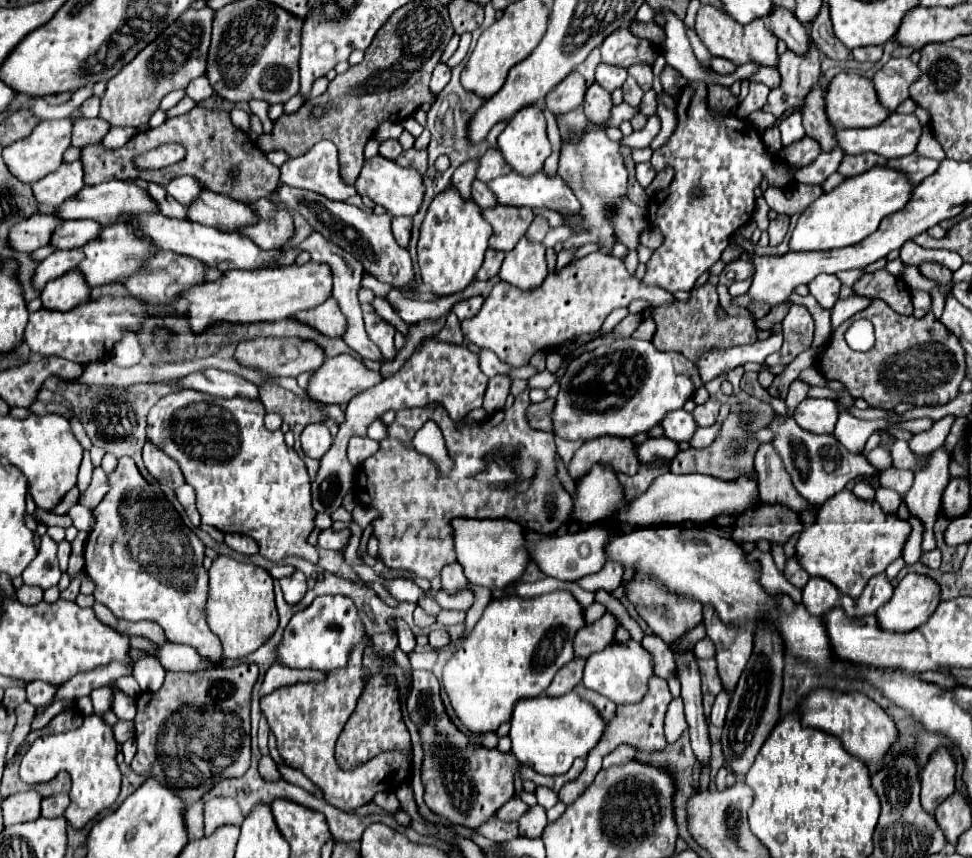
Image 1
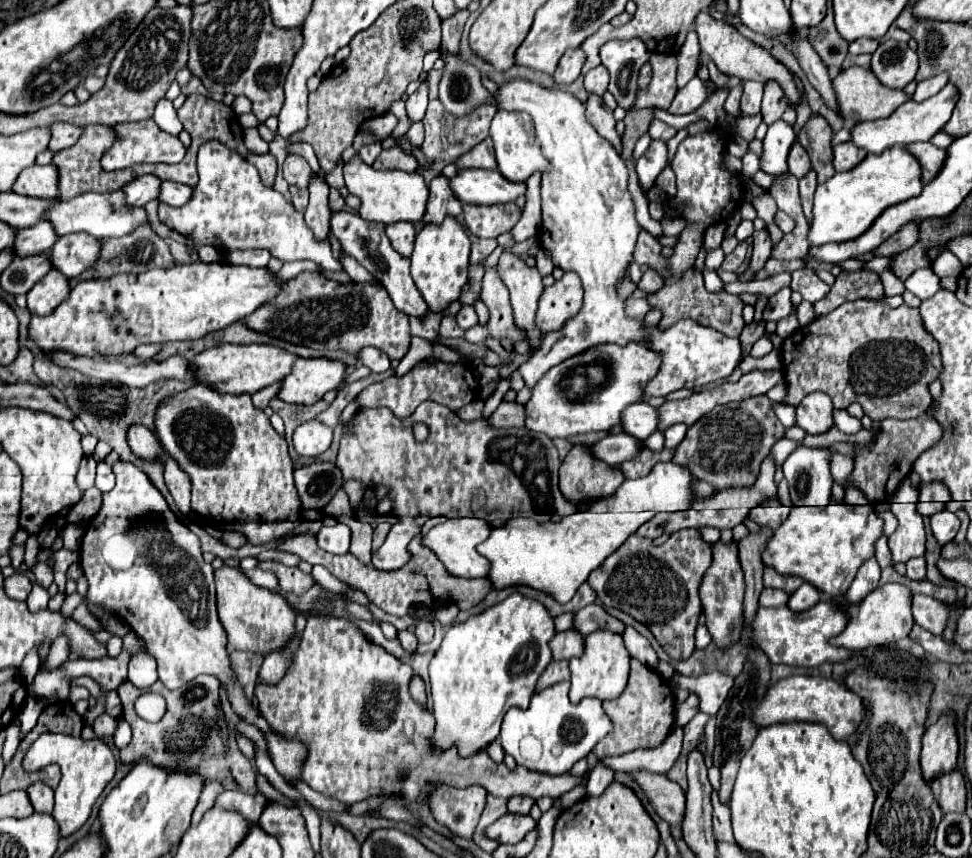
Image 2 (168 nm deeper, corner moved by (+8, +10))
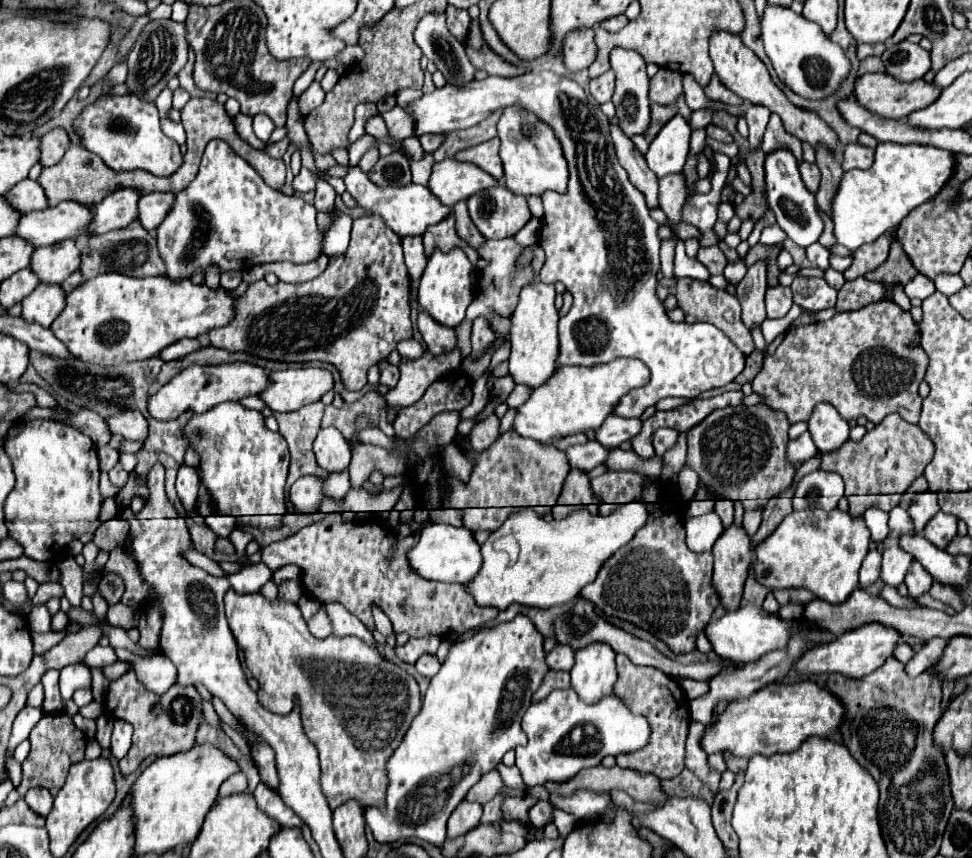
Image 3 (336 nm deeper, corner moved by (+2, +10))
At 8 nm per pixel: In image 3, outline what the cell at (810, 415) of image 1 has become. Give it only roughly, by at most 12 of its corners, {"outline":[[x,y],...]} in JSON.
{"outline":[[832,404],[814,408],[808,430],[820,452],[850,436]]}

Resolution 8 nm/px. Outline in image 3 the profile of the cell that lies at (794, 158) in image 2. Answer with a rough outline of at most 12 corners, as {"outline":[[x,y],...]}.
{"outline":[[804,162],[800,174],[806,188],[816,194],[820,186],[818,166]]}

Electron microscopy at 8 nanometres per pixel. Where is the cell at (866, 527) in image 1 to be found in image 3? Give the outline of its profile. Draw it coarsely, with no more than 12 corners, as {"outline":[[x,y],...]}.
{"outline":[[838,508],[792,512],[756,544],[768,590],[840,604],[868,528]]}

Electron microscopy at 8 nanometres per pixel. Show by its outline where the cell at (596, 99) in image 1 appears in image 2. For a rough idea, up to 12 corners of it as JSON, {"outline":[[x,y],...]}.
{"outline":[[588,94],[586,118],[620,152],[612,110]]}

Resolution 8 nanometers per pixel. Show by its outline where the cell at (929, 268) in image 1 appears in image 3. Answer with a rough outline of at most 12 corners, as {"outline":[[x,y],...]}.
{"outline":[[900,242],[890,256],[864,278],[884,284],[892,300],[892,286],[906,284],[916,270],[908,264]]}

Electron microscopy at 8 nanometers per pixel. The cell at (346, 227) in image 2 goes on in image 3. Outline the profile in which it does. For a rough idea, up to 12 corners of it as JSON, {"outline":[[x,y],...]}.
{"outline":[[418,316],[426,350],[434,356],[456,348],[456,332]]}

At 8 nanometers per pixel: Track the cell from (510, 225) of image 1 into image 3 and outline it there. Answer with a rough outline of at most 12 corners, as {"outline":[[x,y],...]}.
{"outline":[[504,184],[470,196],[484,238],[510,238],[532,218]]}

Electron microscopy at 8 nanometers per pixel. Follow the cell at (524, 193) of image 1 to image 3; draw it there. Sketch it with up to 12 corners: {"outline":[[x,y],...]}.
{"outline":[[444,158],[428,190],[446,206],[498,184],[476,164]]}

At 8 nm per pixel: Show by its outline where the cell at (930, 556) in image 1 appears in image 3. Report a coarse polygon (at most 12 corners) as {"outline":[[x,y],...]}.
{"outline":[[914,562],[906,572],[908,596],[918,600],[932,588],[932,576]]}

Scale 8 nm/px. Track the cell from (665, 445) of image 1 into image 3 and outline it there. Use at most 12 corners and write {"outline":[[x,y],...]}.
{"outline":[[594,440],[566,450],[570,470],[588,472],[606,460],[610,450]]}

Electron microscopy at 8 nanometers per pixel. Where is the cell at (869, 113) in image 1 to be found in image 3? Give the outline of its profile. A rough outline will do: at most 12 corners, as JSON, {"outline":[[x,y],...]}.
{"outline":[[886,72],[856,80],[856,100],[894,120],[930,106],[942,92],[926,80]]}

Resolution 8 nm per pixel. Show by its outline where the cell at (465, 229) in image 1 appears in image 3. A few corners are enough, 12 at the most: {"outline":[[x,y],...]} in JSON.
{"outline":[[434,252],[418,302],[438,324],[458,328],[476,294],[464,252]]}

